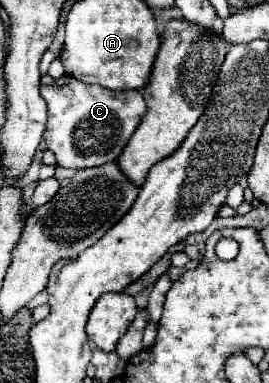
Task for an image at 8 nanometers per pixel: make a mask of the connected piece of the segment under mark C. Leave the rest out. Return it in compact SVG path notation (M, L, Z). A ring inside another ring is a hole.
M43 75L41 97L47 103L45 145L55 153L59 167L73 169L99 167L115 161L147 111L139 91L111 91L99 85L87 85L69 75L59 79Z

